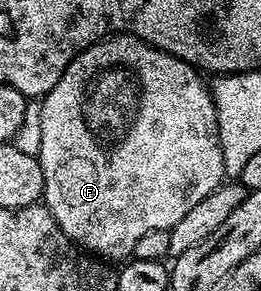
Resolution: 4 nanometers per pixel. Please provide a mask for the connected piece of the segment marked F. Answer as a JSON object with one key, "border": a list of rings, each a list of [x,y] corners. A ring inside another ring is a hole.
{"border":[[[115,33],[98,40],[97,43],[80,52],[70,62],[68,69],[64,69],[60,81],[56,81],[54,88],[47,95],[41,96],[40,153],[37,157],[40,161],[40,169],[44,173],[42,199],[45,207],[52,213],[52,217],[56,217],[60,229],[72,242],[78,244],[79,248],[106,261],[129,260],[134,254],[140,237],[152,233],[153,230],[170,232],[176,225],[176,221],[182,220],[198,202],[204,201],[208,193],[222,186],[227,173],[220,149],[214,96],[208,83],[206,87],[205,81],[201,78],[205,79],[198,68],[193,67],[191,63],[185,63],[184,60],[169,55],[167,51],[161,51],[158,47],[153,47],[151,43],[146,43],[134,35]]]}

